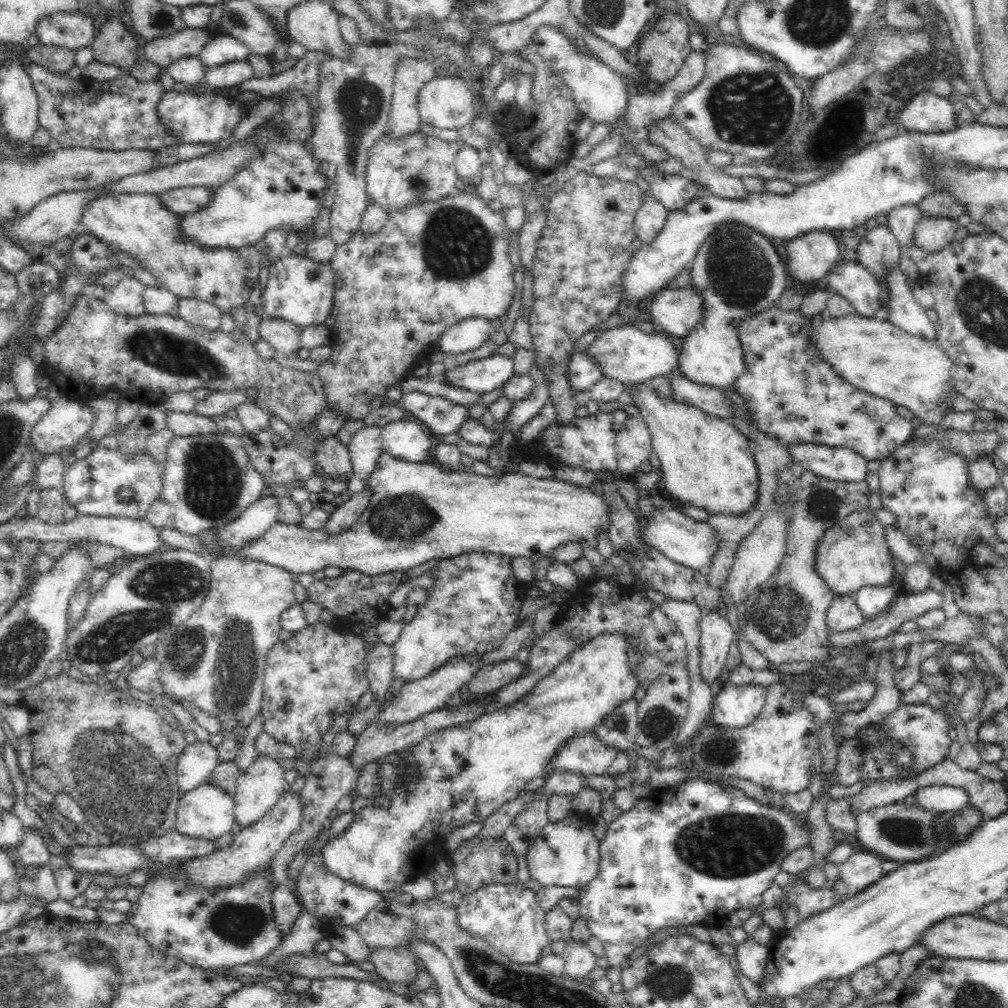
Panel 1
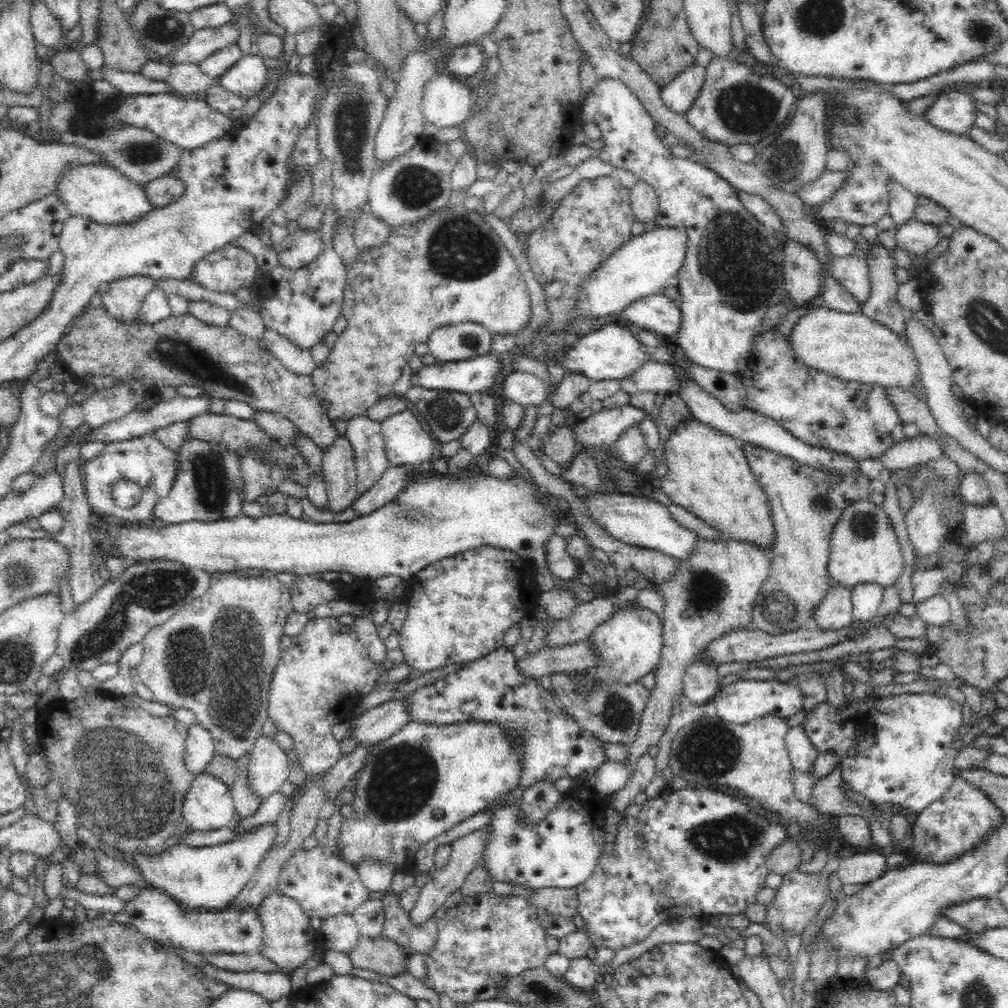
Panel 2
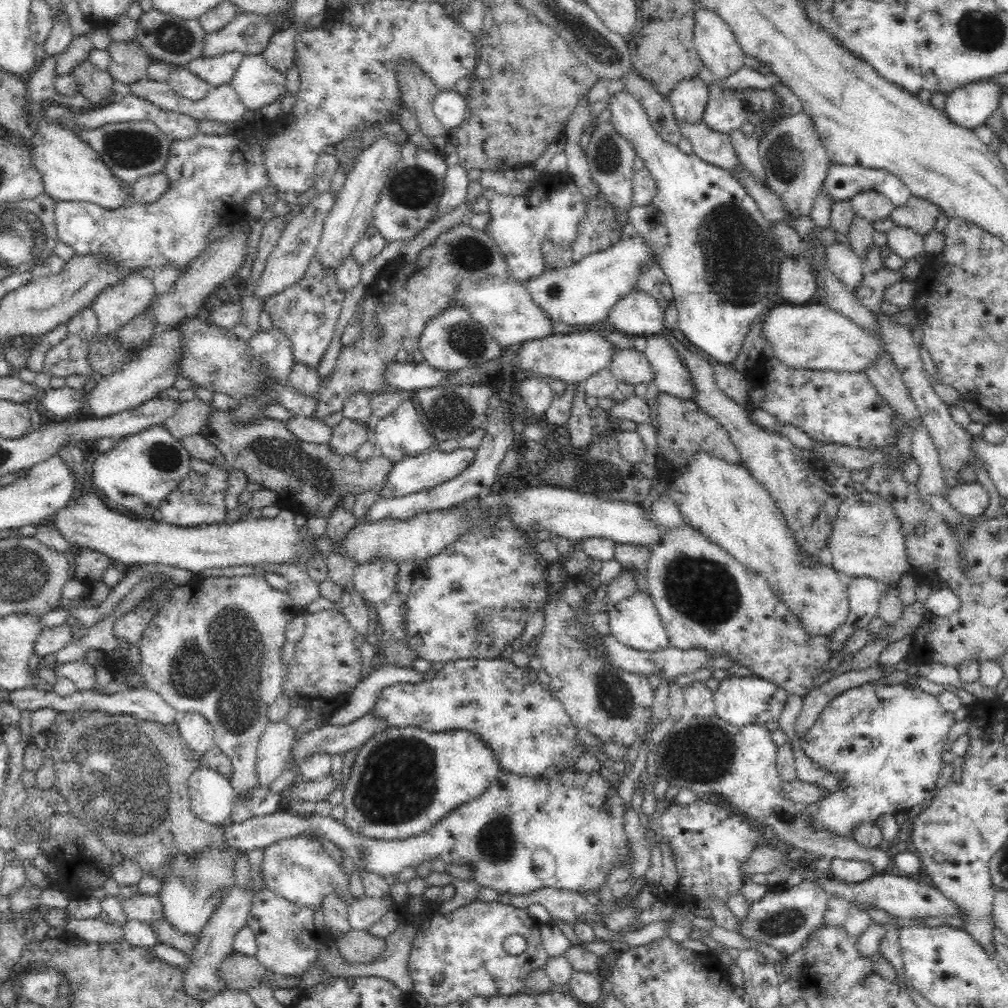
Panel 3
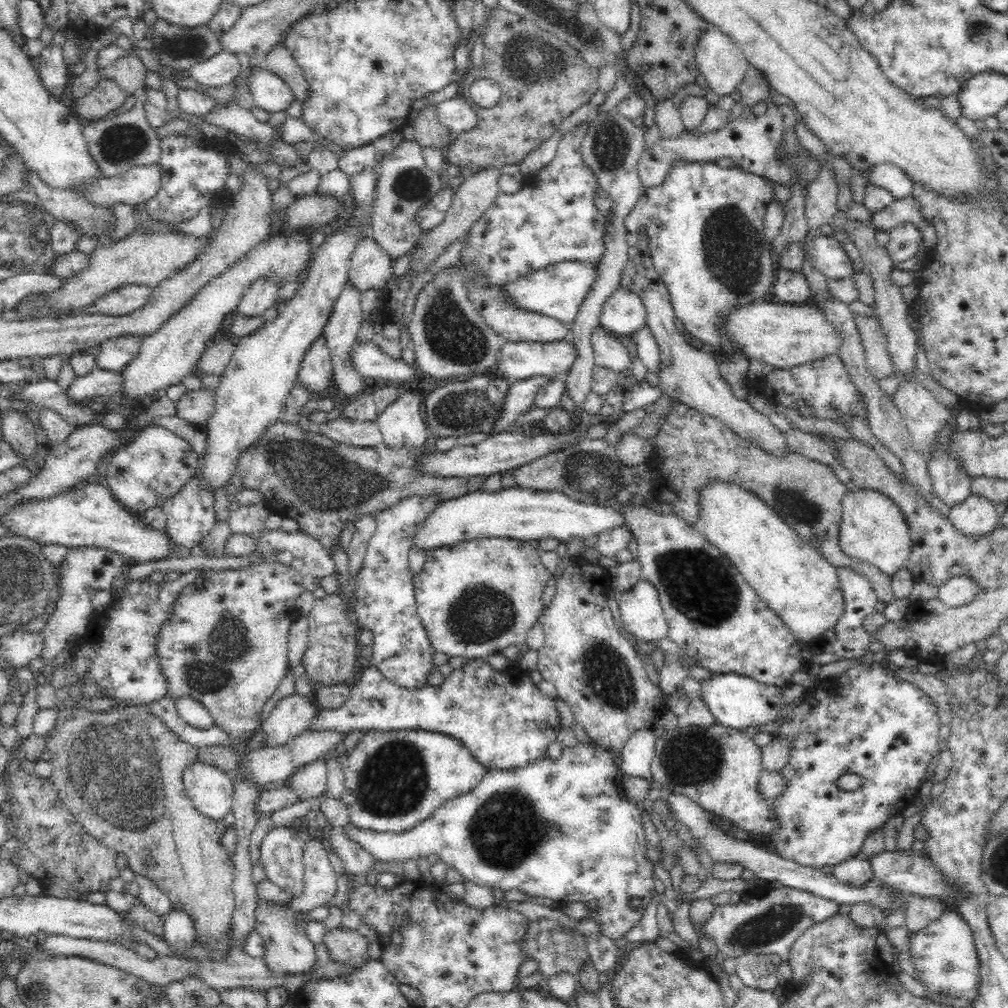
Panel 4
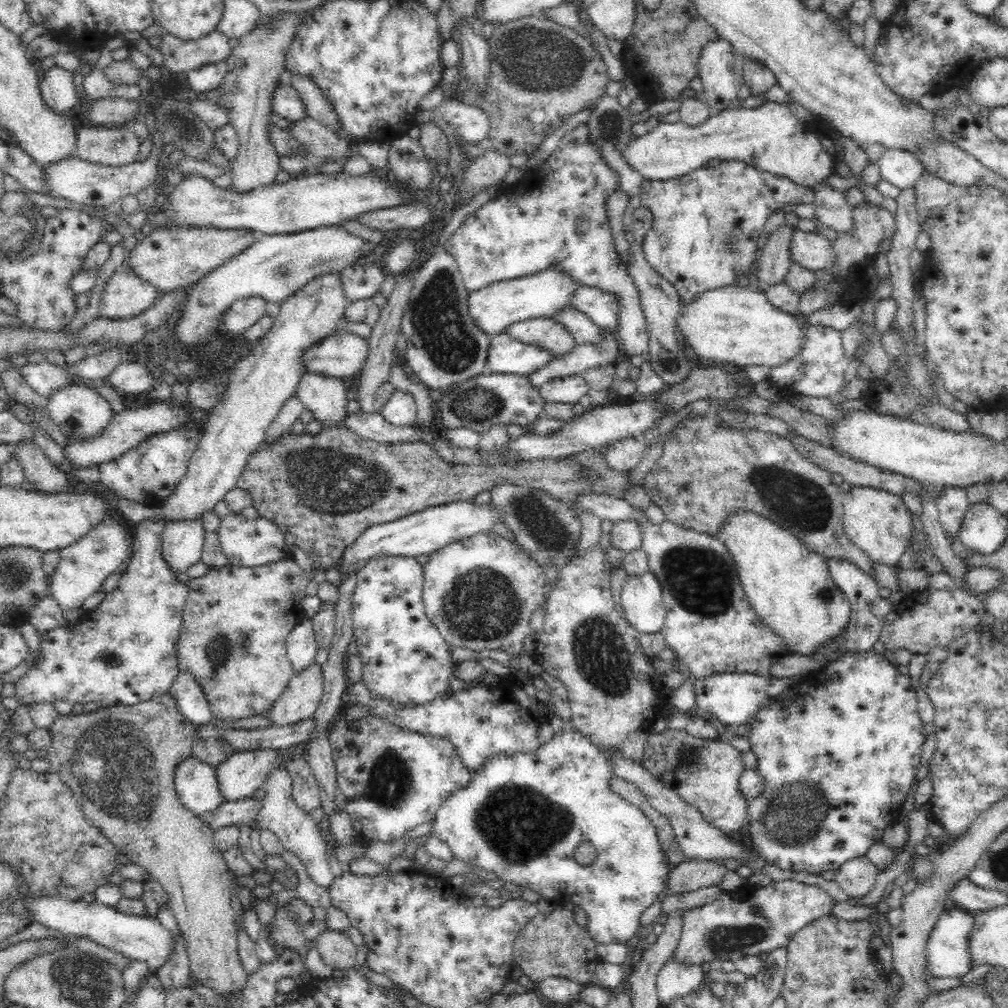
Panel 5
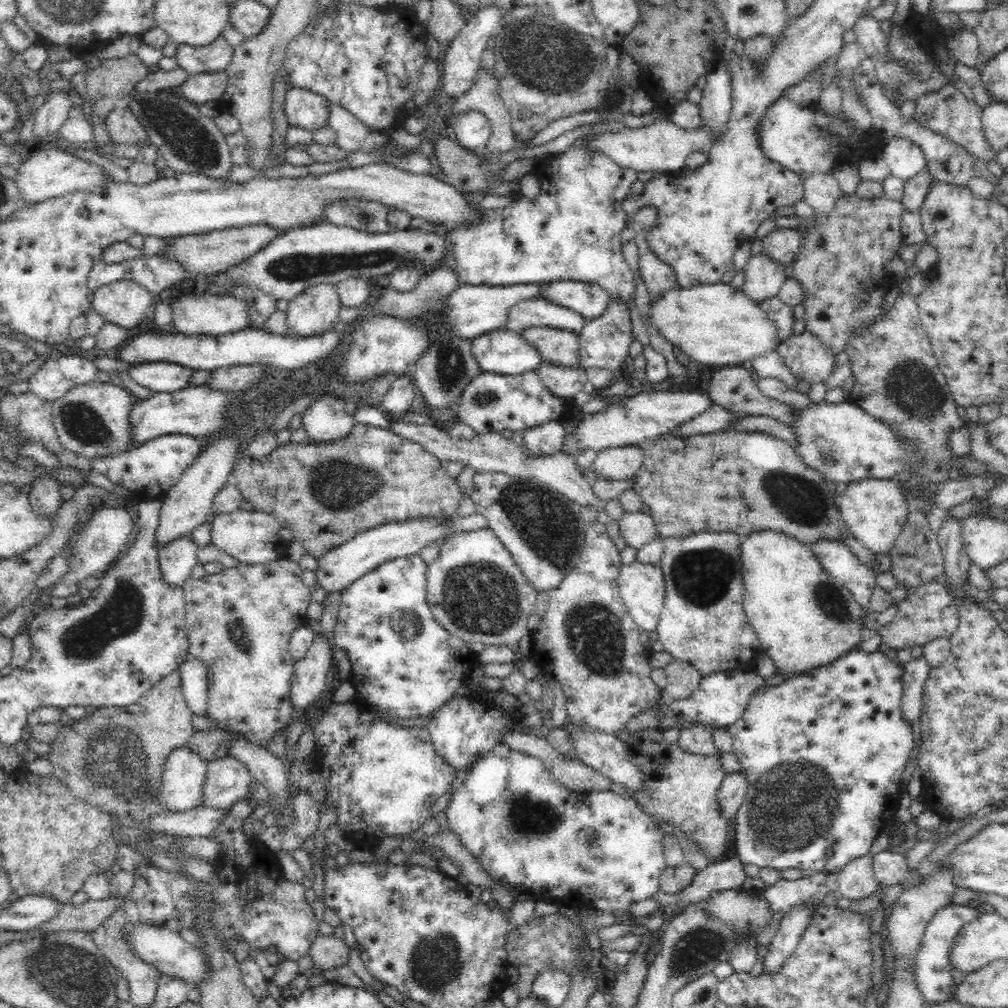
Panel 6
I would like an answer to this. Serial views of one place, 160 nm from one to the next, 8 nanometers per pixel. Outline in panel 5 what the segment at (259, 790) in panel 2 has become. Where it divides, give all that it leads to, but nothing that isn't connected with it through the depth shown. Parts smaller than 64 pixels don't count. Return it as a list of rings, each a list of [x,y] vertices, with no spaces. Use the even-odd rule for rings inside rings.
[[[312,664],[300,674],[294,674],[285,692],[274,702],[270,710],[271,725],[282,727],[313,719],[323,696],[323,677],[321,666]]]

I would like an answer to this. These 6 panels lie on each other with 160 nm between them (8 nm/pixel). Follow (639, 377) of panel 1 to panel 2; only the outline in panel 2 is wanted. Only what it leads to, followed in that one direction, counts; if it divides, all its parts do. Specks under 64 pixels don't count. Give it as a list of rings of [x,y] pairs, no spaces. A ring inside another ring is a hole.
[[[608,324],[580,338],[564,356],[559,356],[558,359],[567,372],[579,372],[593,381],[622,380],[645,362],[652,361],[647,350],[648,347],[636,340],[636,336],[627,326]]]

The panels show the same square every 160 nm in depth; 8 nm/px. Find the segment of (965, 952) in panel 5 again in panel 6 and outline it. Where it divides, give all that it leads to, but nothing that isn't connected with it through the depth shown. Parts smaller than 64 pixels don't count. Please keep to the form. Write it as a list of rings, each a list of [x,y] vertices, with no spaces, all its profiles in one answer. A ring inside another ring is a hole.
[[[950,903],[936,912],[926,925],[923,944],[920,944],[920,951],[915,954],[913,974],[915,974],[917,989],[923,993],[923,997],[928,1003],[946,1001],[948,996],[956,990],[957,984],[954,983],[952,975],[950,975],[953,969],[949,961],[950,952],[952,952],[954,940],[956,940],[960,929],[978,915],[979,912],[974,907],[968,906],[968,904],[954,905]]]

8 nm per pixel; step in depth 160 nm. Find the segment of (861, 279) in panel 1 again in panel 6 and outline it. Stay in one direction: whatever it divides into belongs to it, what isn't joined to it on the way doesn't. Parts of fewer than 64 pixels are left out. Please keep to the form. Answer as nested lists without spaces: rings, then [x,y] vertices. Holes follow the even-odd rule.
[[[782,228],[764,237],[764,251],[780,265],[790,265],[798,260],[802,250],[802,230]]]

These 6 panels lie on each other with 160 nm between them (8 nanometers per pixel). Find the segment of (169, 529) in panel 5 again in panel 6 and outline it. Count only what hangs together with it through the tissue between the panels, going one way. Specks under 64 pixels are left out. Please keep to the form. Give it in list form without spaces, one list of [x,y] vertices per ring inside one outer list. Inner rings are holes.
[[[191,534],[178,536],[172,542],[166,542],[159,548],[159,567],[163,579],[172,586],[182,586],[185,580],[190,577],[190,572],[196,564],[197,544],[192,540]]]

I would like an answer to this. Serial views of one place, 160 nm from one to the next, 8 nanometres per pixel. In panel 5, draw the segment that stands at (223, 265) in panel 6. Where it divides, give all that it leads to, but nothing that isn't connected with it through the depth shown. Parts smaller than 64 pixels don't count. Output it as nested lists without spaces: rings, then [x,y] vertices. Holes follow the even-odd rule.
[[[157,227],[144,230],[137,246],[126,254],[124,269],[131,270],[140,279],[158,291],[192,287],[214,268],[249,248],[258,233],[246,229],[222,230],[214,227]]]

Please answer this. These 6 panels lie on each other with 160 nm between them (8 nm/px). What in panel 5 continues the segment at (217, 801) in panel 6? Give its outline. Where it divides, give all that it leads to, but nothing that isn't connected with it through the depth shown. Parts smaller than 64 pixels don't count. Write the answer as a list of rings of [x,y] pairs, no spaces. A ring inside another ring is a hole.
[[[302,747],[298,749],[254,749],[235,752],[222,764],[215,767],[216,778],[226,801],[238,801],[252,797],[260,786],[264,786],[269,774],[279,766],[284,767],[290,755],[299,754]]]

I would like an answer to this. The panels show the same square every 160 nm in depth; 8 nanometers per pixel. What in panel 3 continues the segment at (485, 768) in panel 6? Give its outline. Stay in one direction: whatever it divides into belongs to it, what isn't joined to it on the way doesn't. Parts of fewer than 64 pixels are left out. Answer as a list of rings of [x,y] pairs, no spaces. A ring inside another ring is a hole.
[[[575,767],[560,771],[551,781],[546,781],[542,775],[537,777],[520,776],[502,772],[498,778],[482,793],[480,798],[472,800],[452,814],[448,814],[438,824],[423,832],[420,836],[402,840],[376,840],[370,837],[356,835],[348,831],[343,820],[334,820],[330,816],[297,815],[282,808],[275,814],[256,816],[244,822],[234,822],[222,825],[222,841],[227,846],[239,850],[251,851],[255,848],[265,849],[267,846],[298,835],[313,836],[322,834],[337,845],[348,858],[354,861],[357,870],[368,871],[388,880],[400,874],[408,866],[417,866],[425,860],[440,858],[446,865],[467,864],[474,873],[475,881],[483,887],[495,888],[499,894],[510,892],[512,895],[528,894],[538,888],[565,888],[585,895],[588,890],[608,892],[607,882],[610,879],[610,868],[622,866],[628,854],[628,840],[622,823],[623,800],[618,796],[616,788],[610,787],[598,771],[587,770],[576,773]],[[538,849],[548,850],[555,858],[555,873],[549,879],[540,879],[534,871],[532,856]]]

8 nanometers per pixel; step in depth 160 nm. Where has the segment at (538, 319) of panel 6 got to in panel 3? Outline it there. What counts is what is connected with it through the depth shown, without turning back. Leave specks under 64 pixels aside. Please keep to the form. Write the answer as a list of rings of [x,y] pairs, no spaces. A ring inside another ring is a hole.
[[[616,349],[609,369],[618,383],[647,386],[654,380],[652,365],[642,350]]]

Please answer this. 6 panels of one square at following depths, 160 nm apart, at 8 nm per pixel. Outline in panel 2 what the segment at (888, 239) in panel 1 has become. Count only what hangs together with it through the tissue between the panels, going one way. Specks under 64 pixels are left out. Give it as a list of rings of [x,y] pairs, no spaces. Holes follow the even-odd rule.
[[[868,240],[869,250],[861,256],[862,260],[868,268],[868,276],[871,280],[871,293],[866,299],[864,304],[861,304],[861,311],[867,315],[868,318],[884,324],[890,328],[890,331],[898,333],[905,337],[905,320],[906,316],[904,314],[903,306],[898,302],[897,290],[898,281],[896,281],[895,270],[897,266],[895,265],[895,259],[892,256],[893,250],[887,249],[878,240]]]

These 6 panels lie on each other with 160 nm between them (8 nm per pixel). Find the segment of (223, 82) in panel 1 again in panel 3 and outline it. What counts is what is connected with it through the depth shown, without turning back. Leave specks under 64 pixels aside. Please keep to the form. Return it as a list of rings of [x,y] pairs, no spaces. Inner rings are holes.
[[[261,54],[244,55],[229,83],[246,110],[254,112],[285,96],[287,87],[285,73],[272,68]]]

